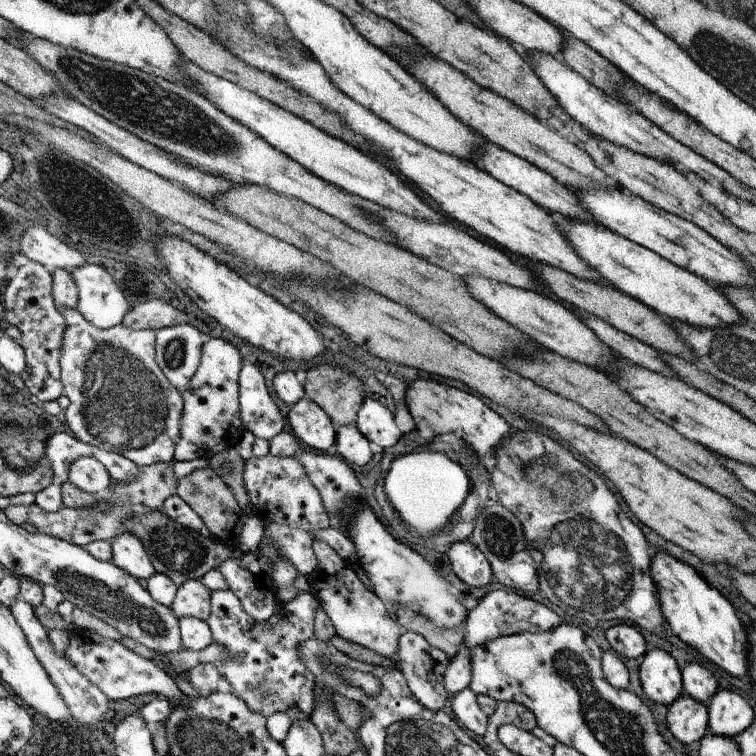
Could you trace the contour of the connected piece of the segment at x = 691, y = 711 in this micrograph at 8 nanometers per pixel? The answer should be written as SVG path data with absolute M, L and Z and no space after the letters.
M686 694L668 707L666 722L674 738L690 747L709 733L707 705Z

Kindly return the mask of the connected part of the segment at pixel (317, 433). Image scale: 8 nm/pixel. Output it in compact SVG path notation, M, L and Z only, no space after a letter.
M310 399L299 400L288 414L288 430L313 451L328 452L335 444L335 426L330 416Z

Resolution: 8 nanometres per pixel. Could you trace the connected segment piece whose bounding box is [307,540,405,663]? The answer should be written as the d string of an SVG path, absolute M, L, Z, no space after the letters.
M318 540L313 544L313 548L318 564L307 575L308 584L312 588L311 593L319 600L322 610L328 614L328 618L334 625L335 634L398 663L400 660L398 642L400 642L400 636L405 633L405 629L390 618L384 602L372 588L369 589L360 580L354 565L342 560L336 550L326 542Z

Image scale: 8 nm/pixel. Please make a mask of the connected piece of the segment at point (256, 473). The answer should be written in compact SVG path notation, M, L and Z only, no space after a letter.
M266 454L262 458L252 456L245 462L243 479L254 516L266 526L269 523L278 523L307 531L325 530L332 526L332 519L323 505L320 492L310 480L305 465L298 457L272 456L272 454Z

